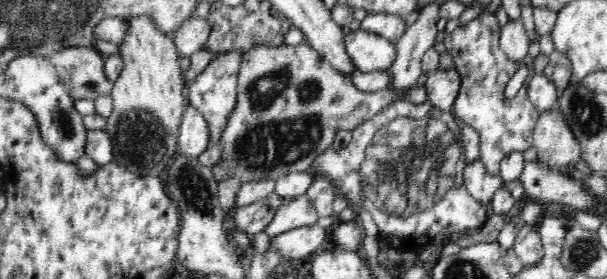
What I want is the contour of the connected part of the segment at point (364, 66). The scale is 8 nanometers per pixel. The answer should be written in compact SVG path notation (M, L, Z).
M357 29L345 35L347 56L358 72L388 71L396 58L396 45L380 35Z

